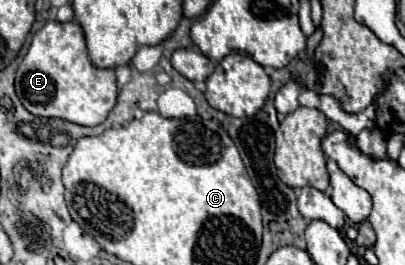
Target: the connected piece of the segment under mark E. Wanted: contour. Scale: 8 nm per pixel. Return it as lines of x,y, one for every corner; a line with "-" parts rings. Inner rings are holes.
46,21
40,31
34,33
30,49
16,71
16,95
20,97
22,105
38,115
38,117
60,117
78,125
100,125
116,105
118,97
118,83
114,69
98,69
92,65
86,53
86,41
82,27
76,21
60,23
60,21

